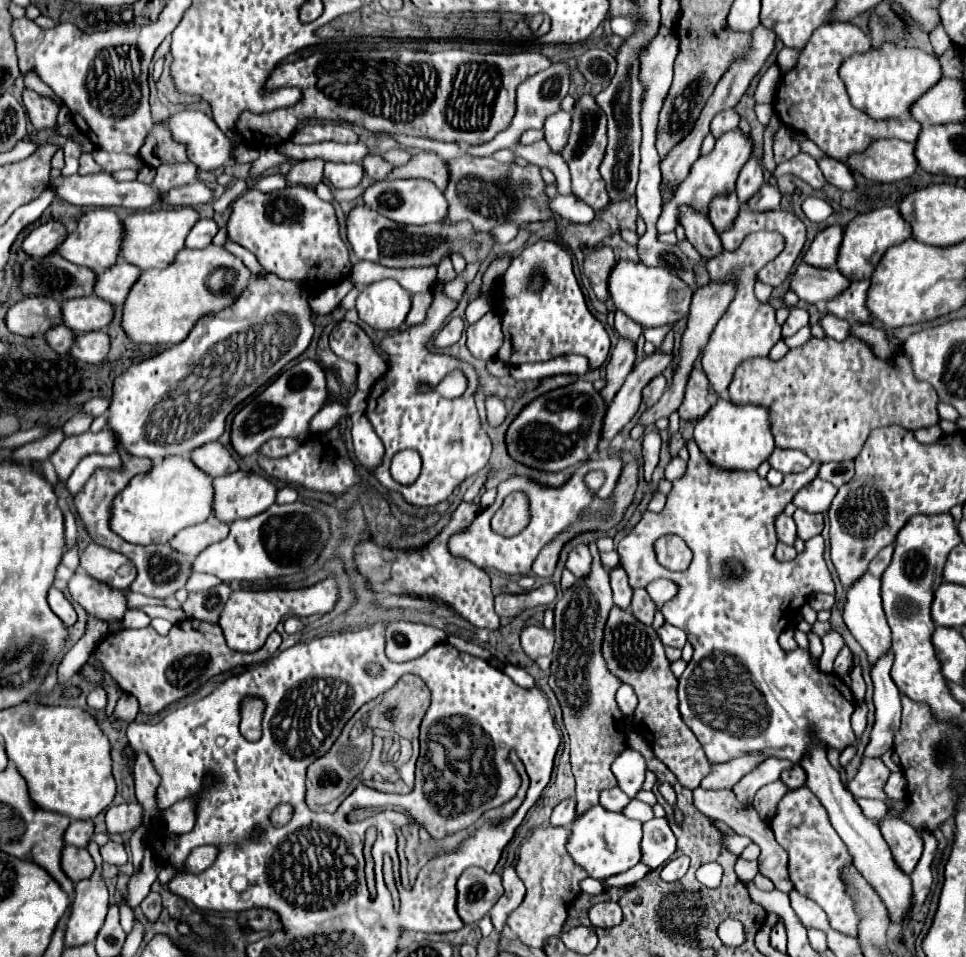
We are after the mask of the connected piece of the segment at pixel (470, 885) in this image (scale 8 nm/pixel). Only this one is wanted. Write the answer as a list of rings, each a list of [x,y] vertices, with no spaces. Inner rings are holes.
[[[467,868],[457,880],[457,912],[465,924],[479,922],[503,894],[501,874]]]

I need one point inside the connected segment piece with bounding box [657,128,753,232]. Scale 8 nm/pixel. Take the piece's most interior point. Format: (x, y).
(716, 173)

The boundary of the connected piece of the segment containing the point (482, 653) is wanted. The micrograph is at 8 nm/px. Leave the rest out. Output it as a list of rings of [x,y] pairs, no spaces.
[[[449,635],[447,642],[460,652],[466,652],[487,661],[493,659],[493,655],[488,650],[471,641],[466,641],[457,636]]]

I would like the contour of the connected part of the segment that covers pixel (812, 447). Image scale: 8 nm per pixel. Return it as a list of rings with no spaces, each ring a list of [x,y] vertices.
[[[813,338],[805,346],[789,350],[781,360],[773,364],[765,364],[765,356],[745,360],[735,370],[733,382],[729,386],[729,400],[733,404],[765,406],[771,420],[775,448],[801,450],[819,464],[855,460],[873,428],[899,424],[909,430],[917,430],[939,422],[935,408],[939,400],[937,392],[931,388],[931,384],[919,382],[915,378],[903,352],[897,352],[891,362],[885,362],[877,358],[859,338],[847,338],[845,342],[835,342],[833,338]]]

